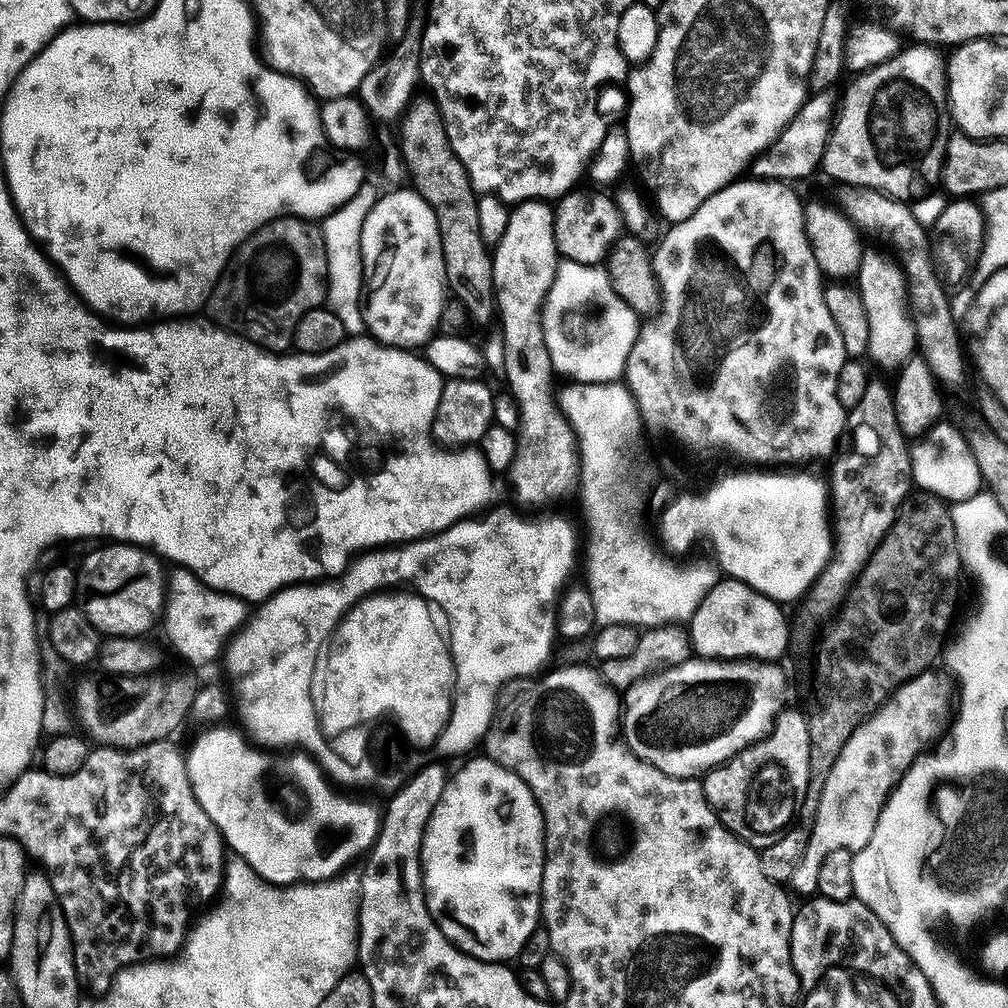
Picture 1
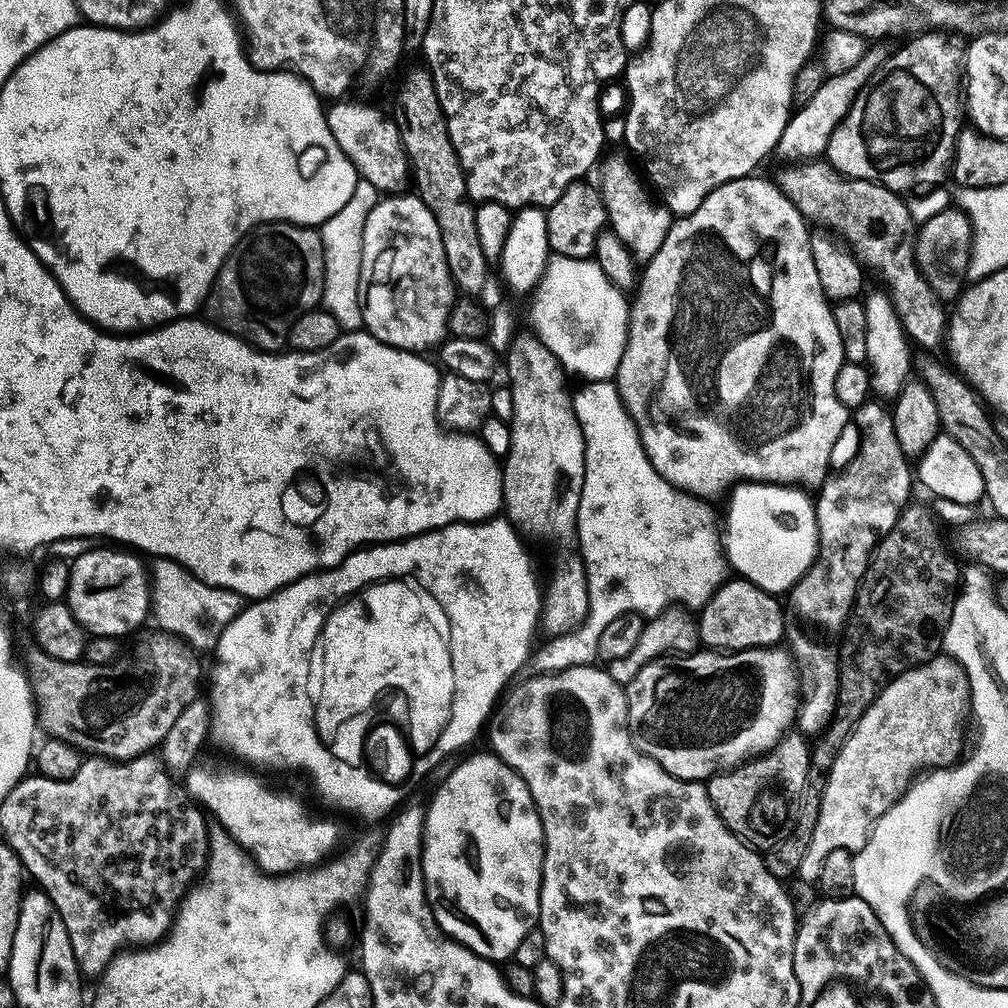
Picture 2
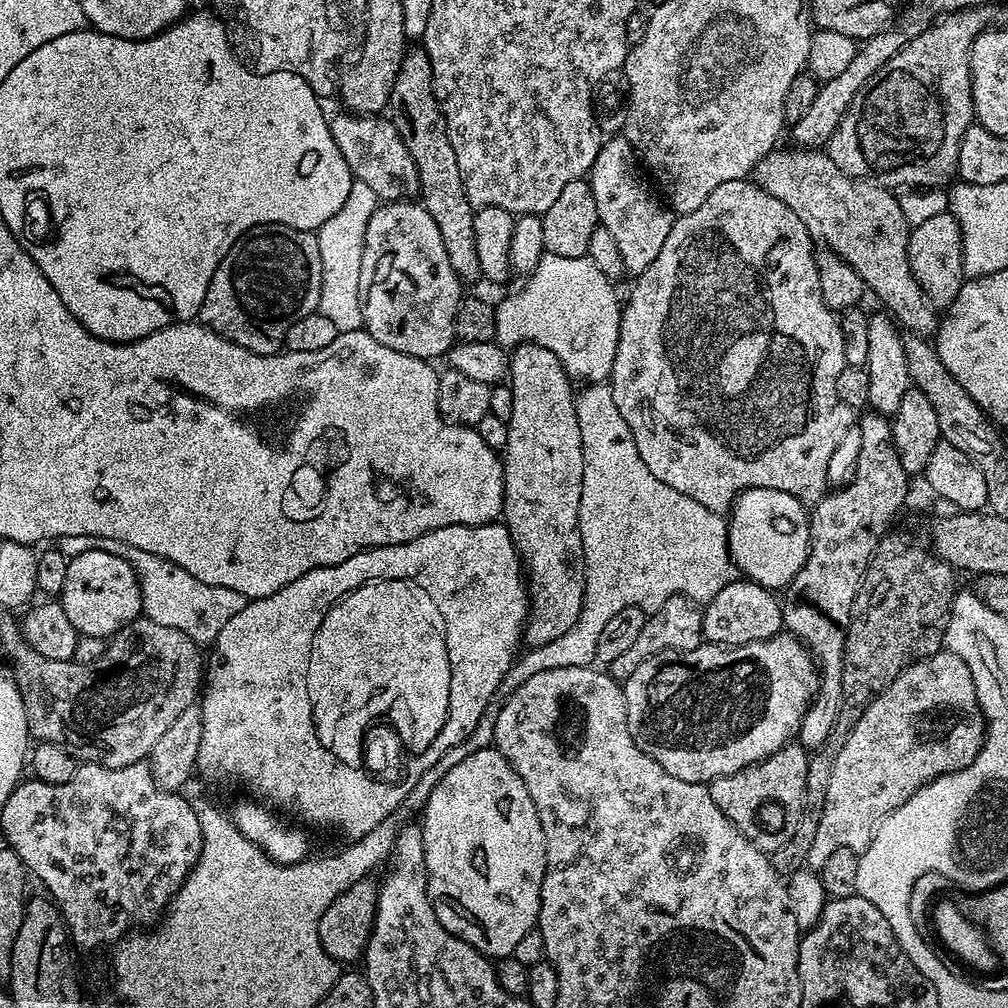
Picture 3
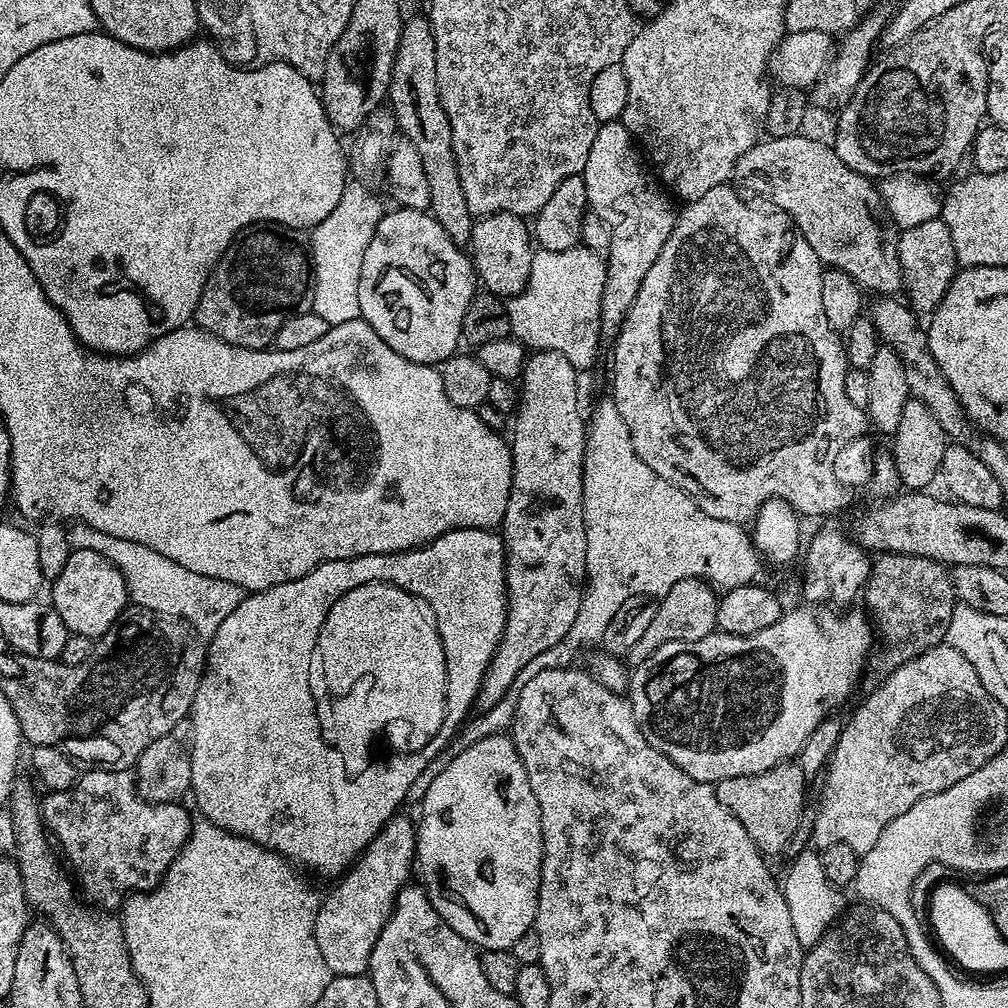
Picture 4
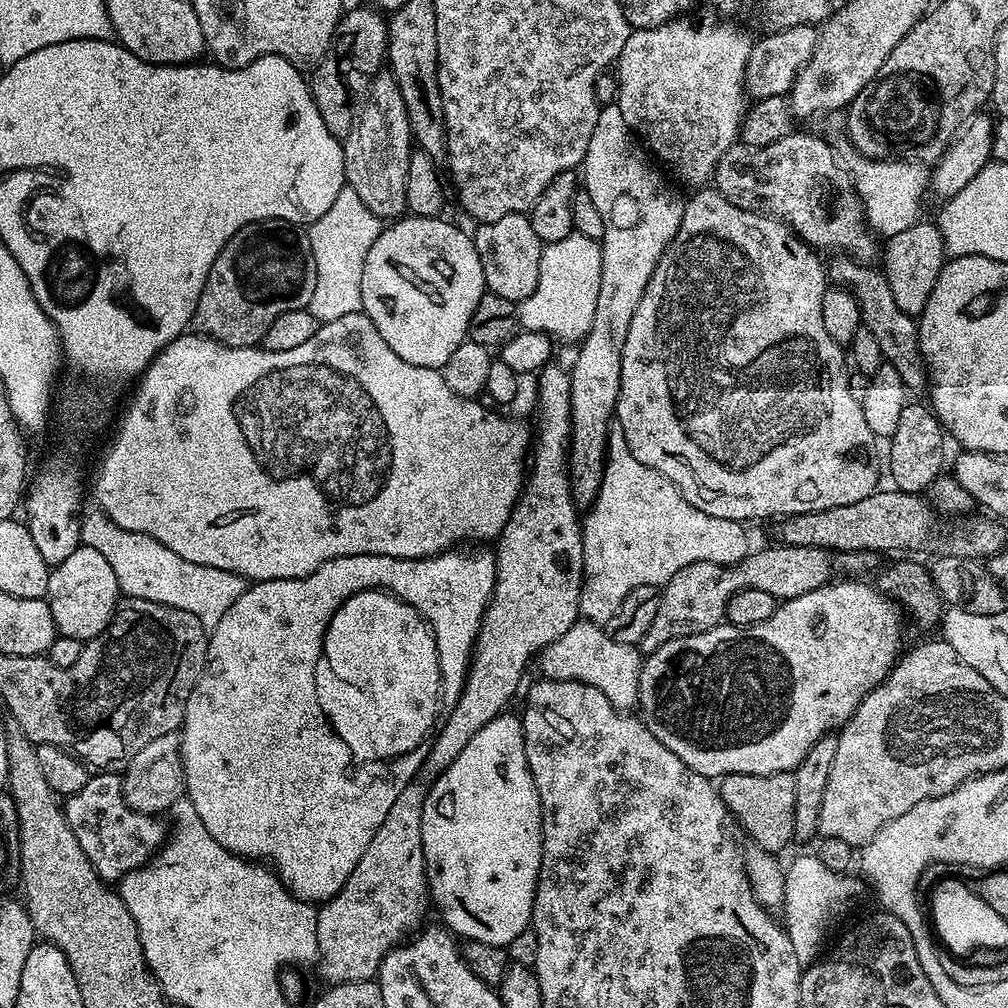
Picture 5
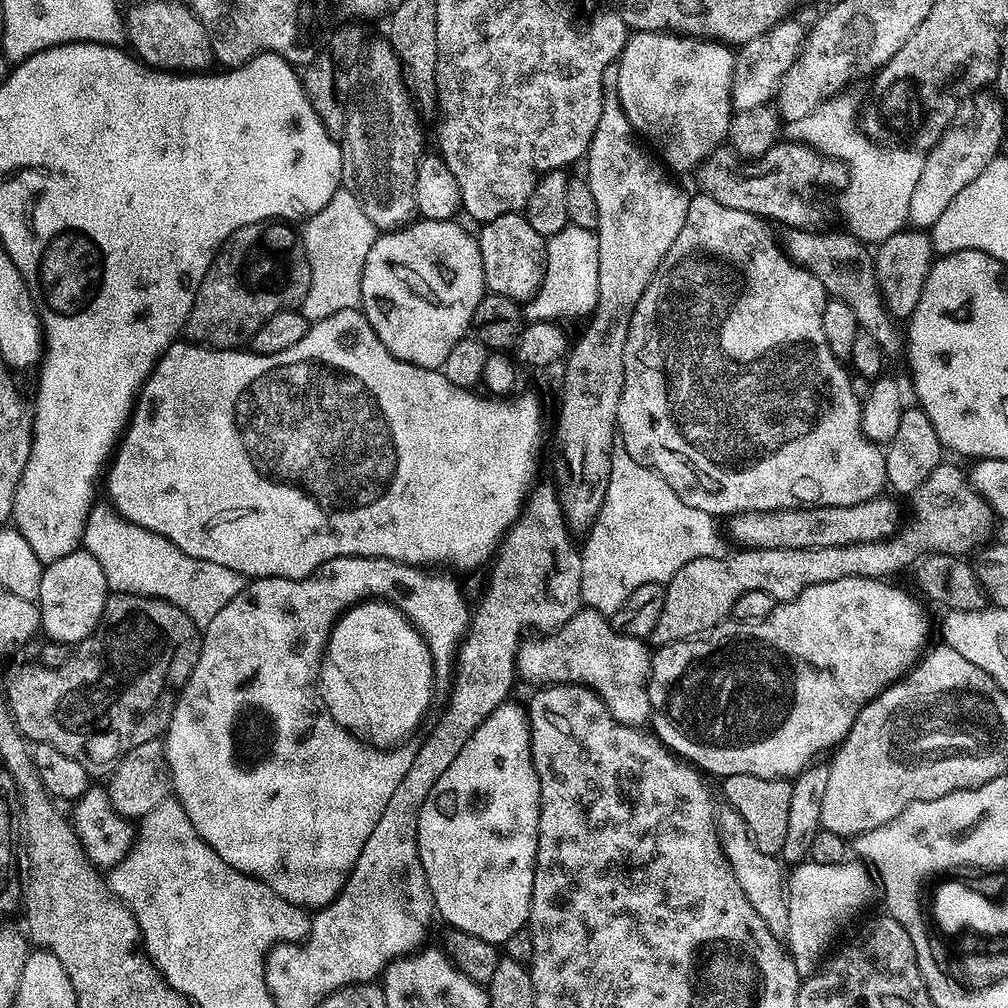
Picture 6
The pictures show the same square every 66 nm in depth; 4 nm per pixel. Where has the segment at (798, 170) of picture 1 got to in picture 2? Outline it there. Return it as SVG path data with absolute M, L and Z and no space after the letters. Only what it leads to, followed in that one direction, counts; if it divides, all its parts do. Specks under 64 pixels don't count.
M872 54L864 56L862 62L858 62L858 66L837 71L837 76L829 75L822 82L822 86L815 91L814 96L805 99L793 111L786 122L786 130L782 130L782 138L778 138L776 143L775 159L788 160L784 162L812 162L827 153L828 143L834 130L850 110L850 106L862 86L877 70L878 60L875 60L874 56Z

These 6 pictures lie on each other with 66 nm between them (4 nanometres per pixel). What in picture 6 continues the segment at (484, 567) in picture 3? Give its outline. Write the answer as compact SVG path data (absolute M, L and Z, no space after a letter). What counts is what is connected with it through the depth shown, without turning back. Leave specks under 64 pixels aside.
M369 556L334 558L301 580L265 576L245 583L244 589L234 598L230 598L230 602L226 602L226 606L222 606L222 610L218 610L218 614L203 629L198 662L180 691L180 697L176 700L168 723L168 731L162 737L164 759L168 761L171 791L186 810L194 830L222 859L230 866L234 866L234 870L244 872L255 880L261 880L263 884L270 886L270 890L274 890L274 894L286 898L286 902L296 904L299 908L322 909L342 891L344 883L348 881L348 875L354 870L354 862L358 862L358 854L362 854L362 846L366 846L366 838L370 838L374 826L378 826L378 818L382 818L382 810L386 810L386 802L390 802L390 794L394 794L398 782L406 778L406 770L410 770L410 762L414 762L416 753L416 748L408 742L390 748L375 747L365 742L359 735L353 734L327 711L316 712L320 661L323 660L324 650L328 647L328 636L332 633L336 621L349 608L365 600L379 598L392 604L416 627L421 639L428 644L428 653L432 656L433 665L440 660L454 660L460 641L468 631L470 604L468 608L454 581L442 576L431 576L428 572L431 571L414 564L403 564L386 558Z

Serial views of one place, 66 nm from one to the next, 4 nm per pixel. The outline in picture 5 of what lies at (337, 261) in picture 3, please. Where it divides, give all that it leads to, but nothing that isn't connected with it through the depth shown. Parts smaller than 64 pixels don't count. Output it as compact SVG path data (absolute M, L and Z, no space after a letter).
M345 186L334 198L330 210L322 218L307 225L306 243L314 262L316 281L314 294L310 294L308 312L321 322L342 318L362 309L362 266L366 266L366 254L382 231L382 221L358 198L358 190Z

